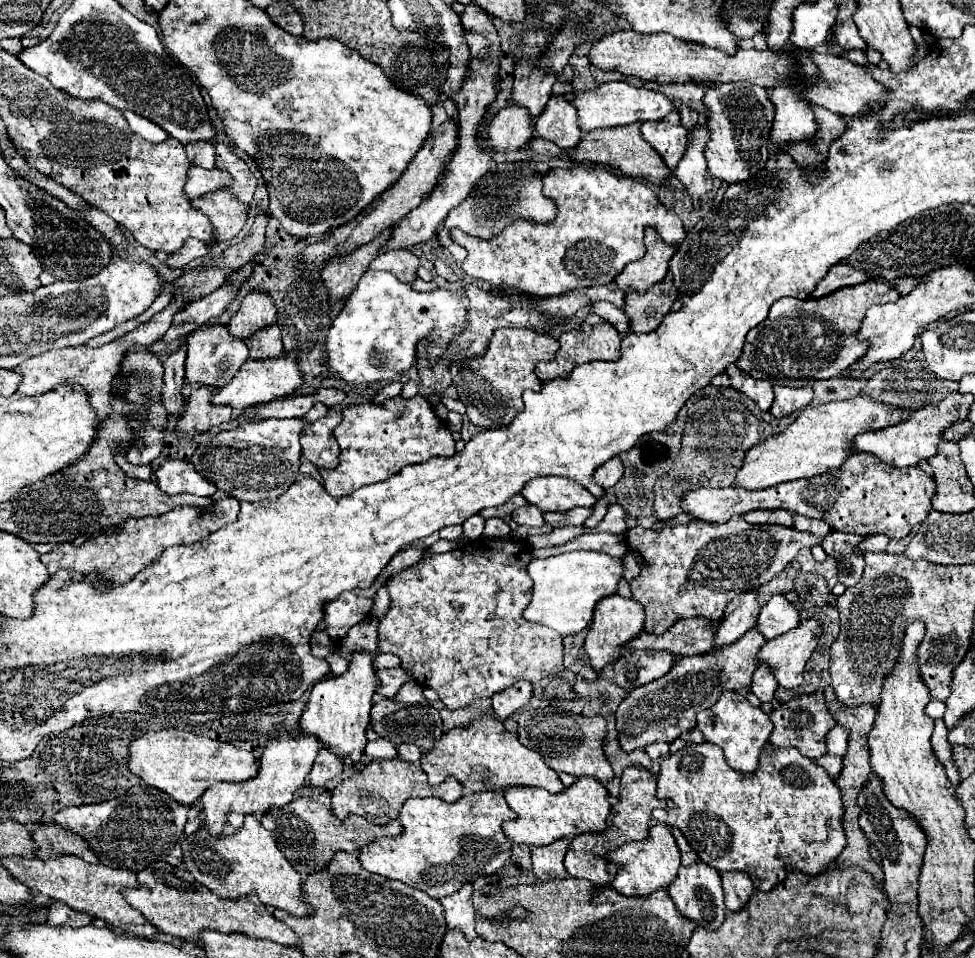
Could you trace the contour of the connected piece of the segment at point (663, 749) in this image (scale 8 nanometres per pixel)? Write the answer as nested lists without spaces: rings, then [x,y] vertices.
[[[655,742],[655,744],[649,744],[649,746],[645,748],[645,752],[647,752],[647,756],[649,756],[651,760],[657,760],[657,758],[665,758],[665,756],[669,754],[669,744],[663,744],[663,742]]]

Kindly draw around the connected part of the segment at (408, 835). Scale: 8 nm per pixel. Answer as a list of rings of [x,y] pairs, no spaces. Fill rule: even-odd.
[[[481,792],[481,794],[463,796],[455,804],[447,804],[439,798],[407,800],[401,808],[401,824],[405,828],[403,834],[397,838],[375,840],[373,844],[369,844],[359,852],[359,860],[363,868],[367,868],[369,872],[381,874],[391,880],[399,880],[439,900],[443,896],[457,892],[463,884],[471,884],[481,876],[491,876],[509,864],[511,842],[501,830],[501,824],[507,820],[515,820],[515,812],[507,806],[503,792]]]

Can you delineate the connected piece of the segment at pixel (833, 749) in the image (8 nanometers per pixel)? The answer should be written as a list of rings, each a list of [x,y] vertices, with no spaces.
[[[843,726],[831,728],[831,732],[827,734],[828,753],[843,757],[845,748],[847,748],[847,738],[849,738],[849,732],[843,730]]]

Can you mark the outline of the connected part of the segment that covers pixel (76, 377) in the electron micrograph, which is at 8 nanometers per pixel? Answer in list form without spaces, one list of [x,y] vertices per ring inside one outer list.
[[[177,294],[177,300],[171,302],[163,312],[155,314],[149,322],[141,324],[139,328],[127,332],[125,336],[105,344],[105,346],[99,346],[99,348],[87,348],[87,346],[73,346],[73,348],[63,348],[63,350],[51,350],[51,352],[45,352],[45,354],[39,354],[35,358],[29,358],[25,360],[21,366],[15,368],[17,374],[21,374],[23,382],[19,386],[19,392],[23,394],[43,394],[43,392],[49,392],[49,388],[55,388],[59,384],[79,384],[89,400],[91,400],[91,408],[95,410],[97,418],[97,426],[101,426],[105,422],[105,418],[109,418],[111,414],[115,414],[115,408],[111,406],[111,386],[113,386],[113,378],[119,374],[117,368],[125,356],[125,352],[137,344],[137,342],[145,342],[145,346],[151,346],[157,338],[161,338],[169,326],[171,326],[171,320],[173,316],[181,310],[183,306],[183,294]]]

